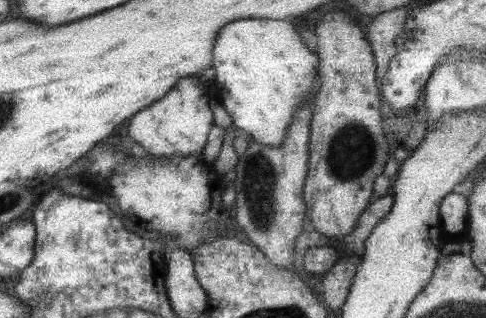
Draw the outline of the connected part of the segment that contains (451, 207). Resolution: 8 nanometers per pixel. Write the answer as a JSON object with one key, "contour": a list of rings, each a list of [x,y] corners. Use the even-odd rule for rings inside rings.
{"contour":[[[448,193],[439,205],[440,226],[443,232],[456,234],[466,230],[468,201],[461,194]]]}

